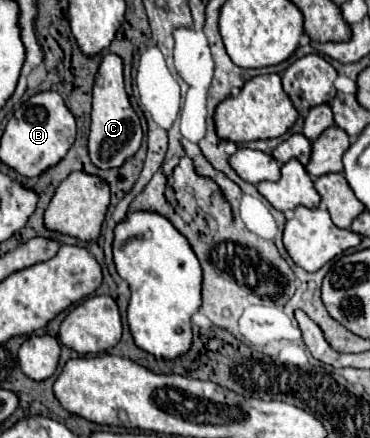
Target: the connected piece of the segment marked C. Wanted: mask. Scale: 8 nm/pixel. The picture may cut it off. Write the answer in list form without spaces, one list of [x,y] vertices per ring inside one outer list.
[[[107,52],[99,64],[95,86],[93,86],[93,112],[91,112],[91,134],[89,134],[89,156],[97,168],[117,168],[125,158],[133,156],[141,146],[141,124],[137,112],[131,108],[129,96],[123,82],[123,60],[121,56]]]

